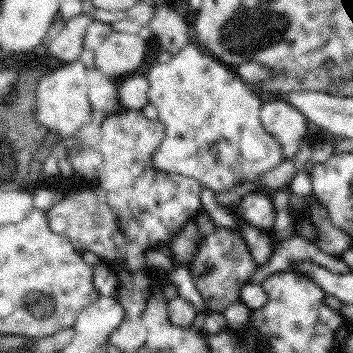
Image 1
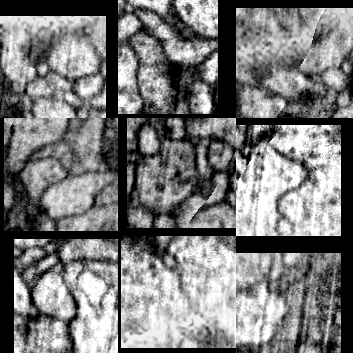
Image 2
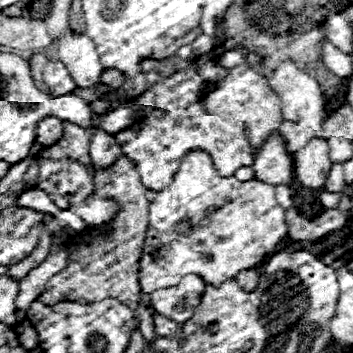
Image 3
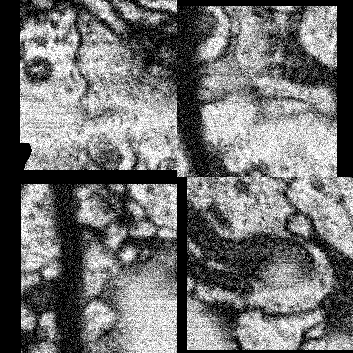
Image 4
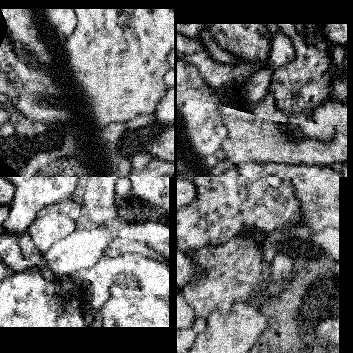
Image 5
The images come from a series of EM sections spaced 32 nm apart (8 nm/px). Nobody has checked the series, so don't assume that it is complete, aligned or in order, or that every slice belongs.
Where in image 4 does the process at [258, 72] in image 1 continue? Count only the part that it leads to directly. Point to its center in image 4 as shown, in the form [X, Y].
[301, 226]

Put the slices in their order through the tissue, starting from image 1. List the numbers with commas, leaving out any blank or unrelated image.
1, 2, 5, 3, 4

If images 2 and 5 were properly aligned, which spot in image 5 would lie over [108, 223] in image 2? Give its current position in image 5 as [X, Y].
[121, 274]

